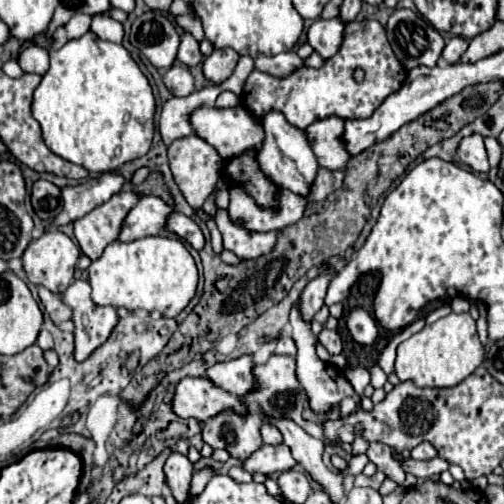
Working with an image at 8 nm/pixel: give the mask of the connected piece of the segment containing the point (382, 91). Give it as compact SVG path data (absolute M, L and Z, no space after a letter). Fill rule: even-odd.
M351 21L345 29L345 39L339 53L327 59L321 69L301 67L285 79L277 79L255 69L247 77L241 101L253 117L265 117L265 113L269 111L281 111L291 125L305 129L313 121L333 115L347 119L367 119L391 93L395 93L403 85L403 81L405 71L393 55L393 49L385 37L385 29L381 27L381 23ZM357 67L365 71L365 79L361 83L353 79L353 71Z

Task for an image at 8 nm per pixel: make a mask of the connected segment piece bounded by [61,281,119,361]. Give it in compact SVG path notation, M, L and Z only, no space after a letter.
M75 281L61 295L63 303L73 309L75 323L75 359L87 359L97 347L101 347L119 317L113 307L99 307L91 301L91 287L87 281Z

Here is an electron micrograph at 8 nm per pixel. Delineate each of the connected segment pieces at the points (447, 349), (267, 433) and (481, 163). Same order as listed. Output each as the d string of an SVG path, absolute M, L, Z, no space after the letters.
M451 313L425 325L397 347L395 375L399 381L411 381L417 387L455 387L481 365L483 357L485 351L475 329L475 319L469 313Z
M265 423L261 427L261 435L263 435L263 443L267 445L281 445L283 443L283 435L279 433L279 429L271 423Z
M479 133L463 137L463 141L459 143L459 149L457 149L457 155L473 171L477 171L477 173L489 171L487 151L485 151L485 145L483 145L483 137Z

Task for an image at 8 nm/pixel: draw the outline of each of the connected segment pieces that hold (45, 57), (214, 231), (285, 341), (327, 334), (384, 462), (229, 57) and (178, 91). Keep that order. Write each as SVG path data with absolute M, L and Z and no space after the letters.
M51 45L47 49L43 47L27 47L19 53L17 61L21 65L21 69L25 73L37 73L37 75L45 75L47 69L49 69L49 51L51 51Z
M201 209L196 211L197 215L205 221L211 235L211 245L216 254L220 254L223 250L223 240L220 231L217 228L217 225L214 219L211 219L208 215L205 215Z
M281 337L281 339L277 339L275 353L277 353L277 355L295 357L295 343L293 343L293 339L291 339L291 337Z
M323 329L323 331L317 335L317 339L319 339L319 343L321 343L331 355L341 353L341 337L337 335L337 331Z
M383 443L369 445L367 455L369 455L369 459L377 465L377 469L383 471L389 479L393 479L399 487L405 485L405 471L403 471L403 467L393 459L393 451L391 451L389 445L383 445Z
M217 49L203 61L203 75L215 83L221 85L235 69L239 55L233 49Z
M175 63L173 67L167 69L167 73L163 75L163 83L175 97L187 97L195 91L193 75L191 75L189 67L181 65L181 63Z

